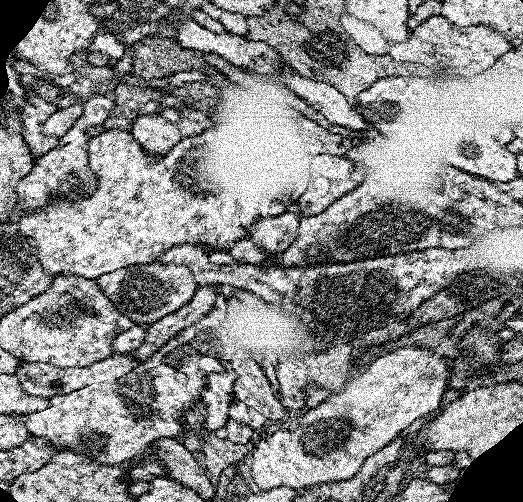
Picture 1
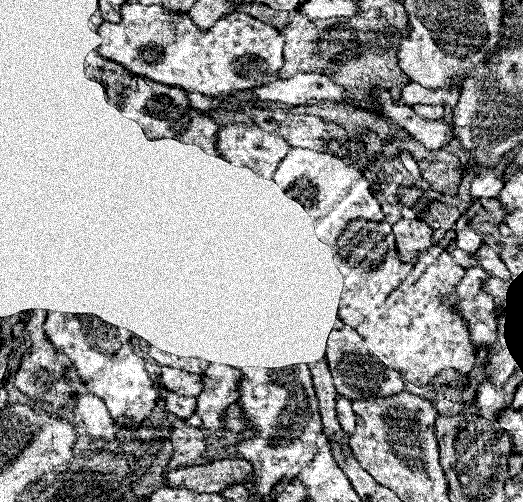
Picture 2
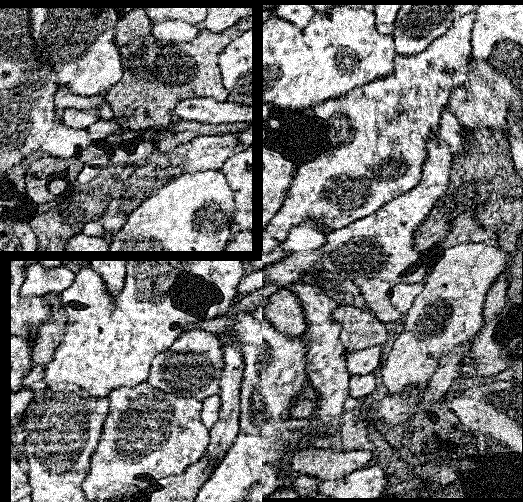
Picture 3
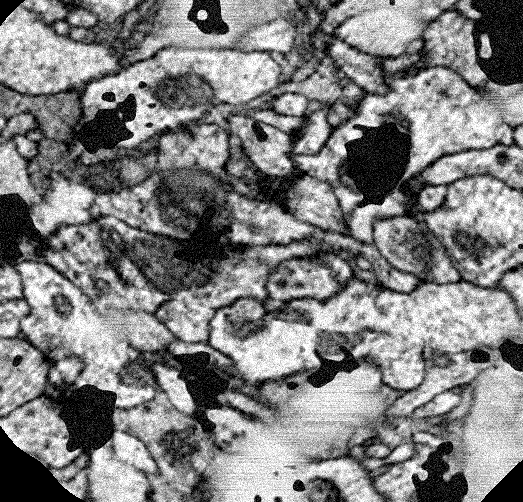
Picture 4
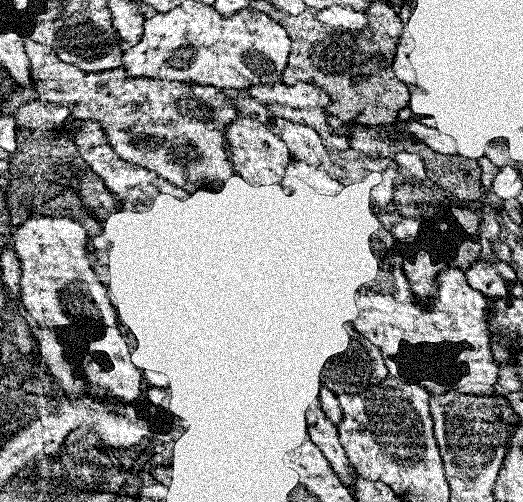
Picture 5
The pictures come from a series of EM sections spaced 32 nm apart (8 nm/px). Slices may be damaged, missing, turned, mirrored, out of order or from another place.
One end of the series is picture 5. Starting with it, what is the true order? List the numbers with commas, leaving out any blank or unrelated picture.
5, 3, 2, 1, 4

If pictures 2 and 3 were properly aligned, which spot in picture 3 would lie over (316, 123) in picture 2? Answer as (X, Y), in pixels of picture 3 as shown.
(198, 144)

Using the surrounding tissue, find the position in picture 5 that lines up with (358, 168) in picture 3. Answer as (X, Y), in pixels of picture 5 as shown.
(173, 134)

